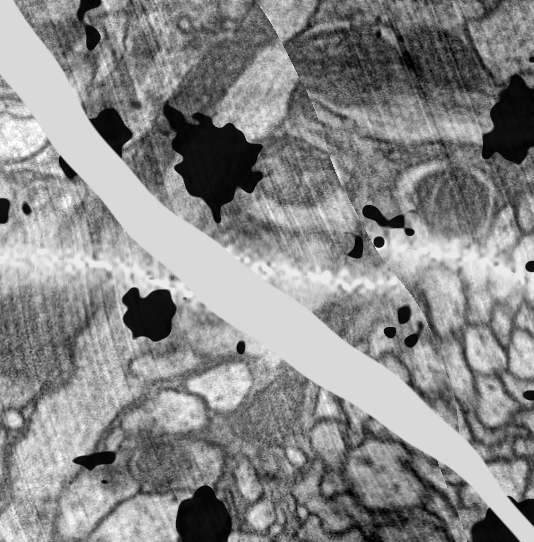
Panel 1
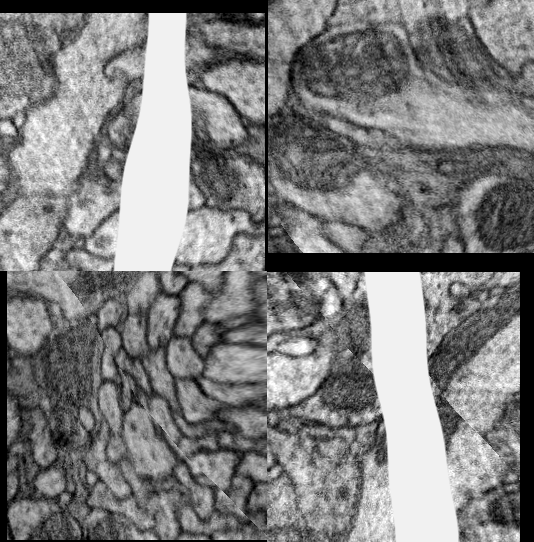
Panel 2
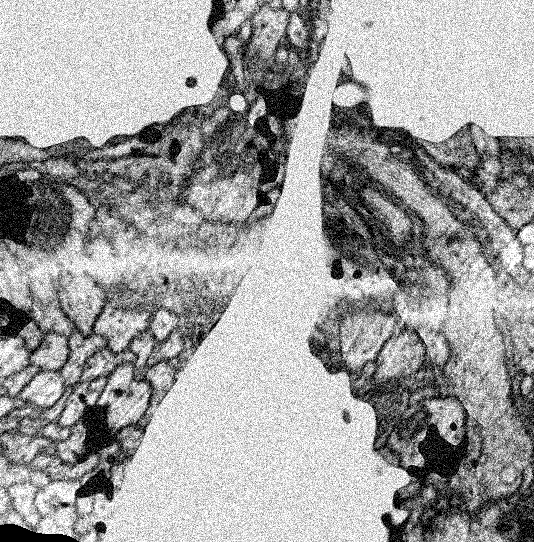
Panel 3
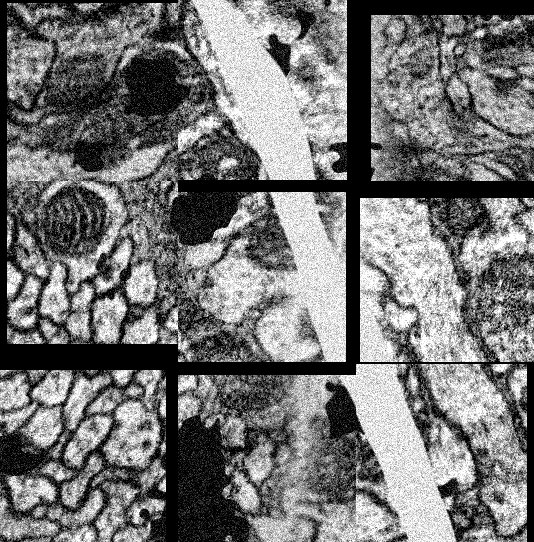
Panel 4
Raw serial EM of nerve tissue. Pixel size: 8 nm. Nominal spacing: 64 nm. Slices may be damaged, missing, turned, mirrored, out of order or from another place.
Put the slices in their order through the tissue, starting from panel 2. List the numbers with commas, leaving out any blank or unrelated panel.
2, 1, 4, 3

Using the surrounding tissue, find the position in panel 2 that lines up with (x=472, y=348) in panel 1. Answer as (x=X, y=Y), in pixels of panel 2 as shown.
(x=172, y=354)

